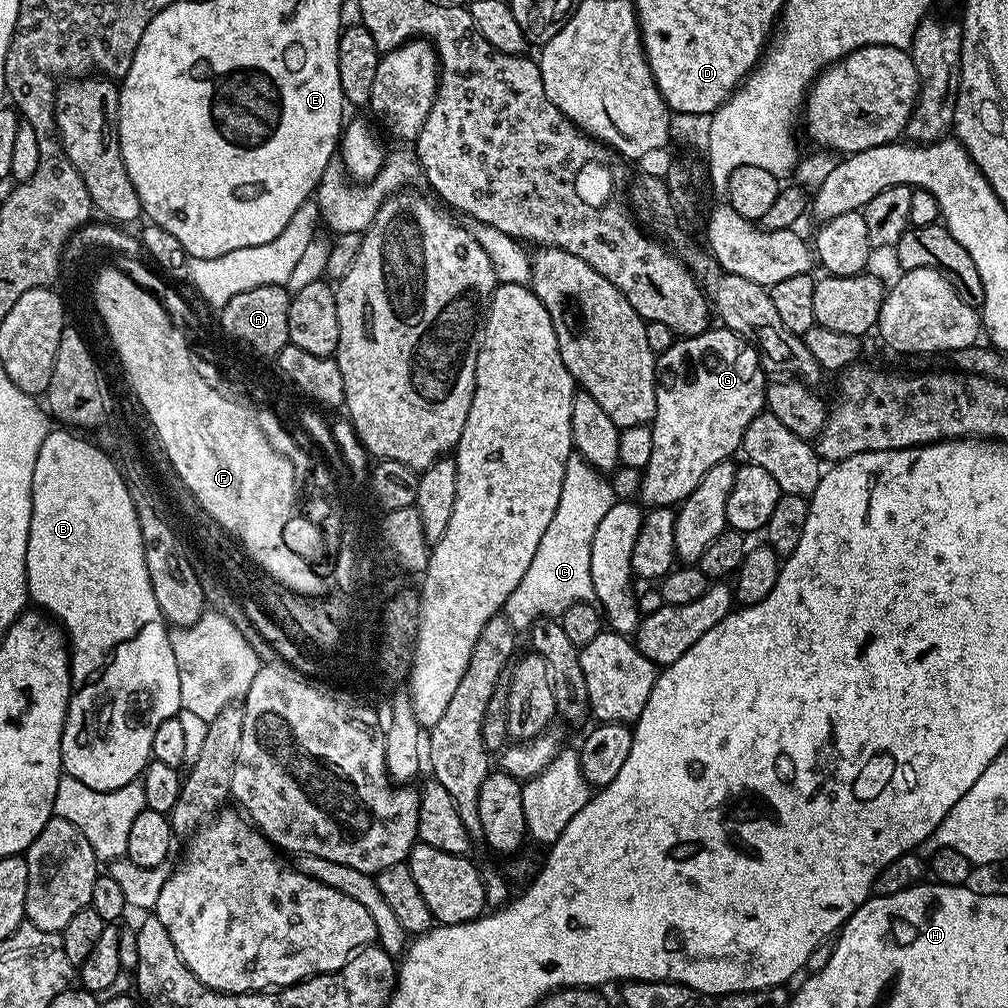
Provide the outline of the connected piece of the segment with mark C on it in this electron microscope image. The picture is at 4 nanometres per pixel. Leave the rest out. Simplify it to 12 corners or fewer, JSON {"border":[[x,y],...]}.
{"border":[[574,452],[558,510],[502,609],[513,629],[591,603],[616,495]]}

